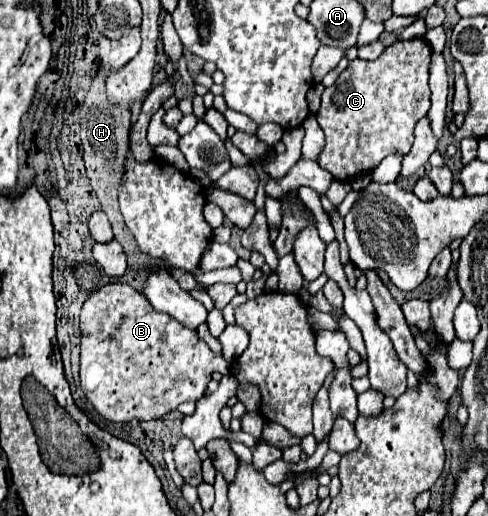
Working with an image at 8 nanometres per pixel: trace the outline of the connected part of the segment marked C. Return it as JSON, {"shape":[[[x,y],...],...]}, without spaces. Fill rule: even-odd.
{"shape":[[[411,38],[405,42],[395,42],[383,50],[377,60],[353,60],[347,70],[337,78],[337,82],[325,88],[321,98],[321,108],[317,112],[317,122],[325,132],[325,148],[319,154],[319,166],[333,174],[335,180],[351,182],[357,176],[371,172],[389,154],[407,154],[413,144],[415,124],[429,112],[429,64],[431,48],[425,38]]]}

